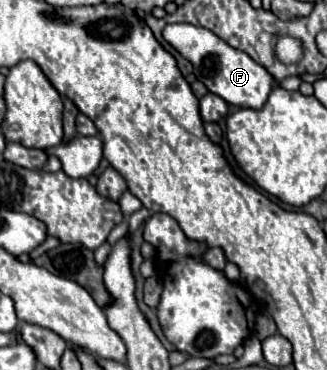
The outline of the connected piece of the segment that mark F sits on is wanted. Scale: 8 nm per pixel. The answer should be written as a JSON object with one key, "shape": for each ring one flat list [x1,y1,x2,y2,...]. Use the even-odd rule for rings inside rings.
{"shape":[[189,23,167,25,163,29,165,41,175,47,191,65,193,75,201,81,213,95,219,95,229,105,243,107,243,109,261,109,273,89,273,77,267,73,265,67,255,63,247,53,233,49,215,33,205,27,195,27]]}

